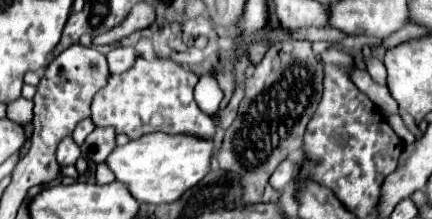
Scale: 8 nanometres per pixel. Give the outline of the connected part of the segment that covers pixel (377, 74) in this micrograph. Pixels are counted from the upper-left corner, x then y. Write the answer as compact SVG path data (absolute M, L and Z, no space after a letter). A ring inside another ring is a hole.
M364 58L364 64L366 64L366 70L370 72L370 76L378 84L386 82L386 68L384 68L384 64L380 60L376 60L376 58Z

